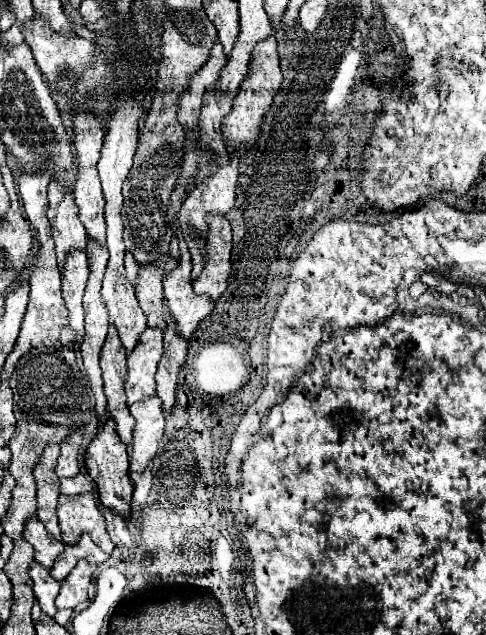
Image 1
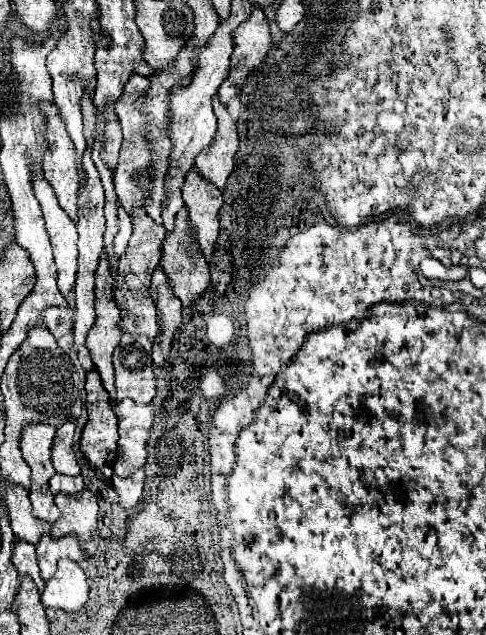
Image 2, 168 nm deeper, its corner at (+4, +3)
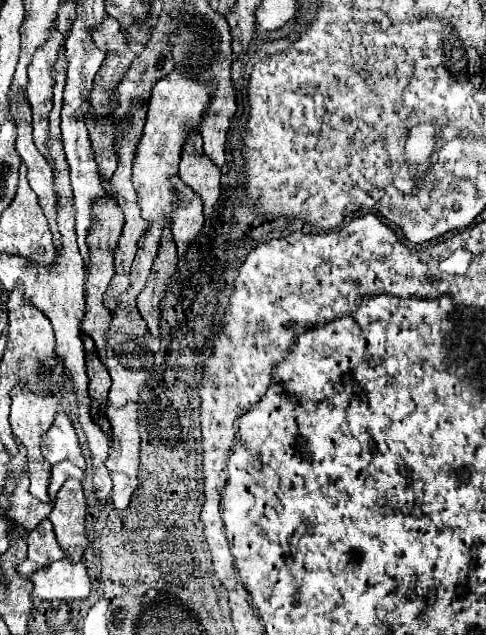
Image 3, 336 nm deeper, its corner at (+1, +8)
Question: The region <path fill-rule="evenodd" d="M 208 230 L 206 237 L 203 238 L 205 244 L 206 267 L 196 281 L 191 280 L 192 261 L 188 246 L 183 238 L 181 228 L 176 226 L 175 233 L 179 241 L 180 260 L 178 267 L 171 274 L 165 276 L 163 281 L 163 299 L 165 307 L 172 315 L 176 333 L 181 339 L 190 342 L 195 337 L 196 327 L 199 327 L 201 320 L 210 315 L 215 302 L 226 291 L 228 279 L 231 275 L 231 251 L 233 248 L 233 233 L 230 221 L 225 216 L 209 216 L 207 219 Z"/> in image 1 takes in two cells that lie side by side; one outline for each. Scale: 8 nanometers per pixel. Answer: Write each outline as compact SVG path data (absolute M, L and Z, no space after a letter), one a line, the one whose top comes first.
M209 216L207 222L208 230L203 238L206 267L198 279L193 281L193 291L196 295L209 296L215 303L226 291L231 275L233 233L230 221L225 216Z
M176 226L175 233L179 241L180 260L178 267L164 278L163 299L169 315L172 315L178 337L190 342L195 337L196 327L210 315L215 303L207 295L194 293L191 255L179 226Z

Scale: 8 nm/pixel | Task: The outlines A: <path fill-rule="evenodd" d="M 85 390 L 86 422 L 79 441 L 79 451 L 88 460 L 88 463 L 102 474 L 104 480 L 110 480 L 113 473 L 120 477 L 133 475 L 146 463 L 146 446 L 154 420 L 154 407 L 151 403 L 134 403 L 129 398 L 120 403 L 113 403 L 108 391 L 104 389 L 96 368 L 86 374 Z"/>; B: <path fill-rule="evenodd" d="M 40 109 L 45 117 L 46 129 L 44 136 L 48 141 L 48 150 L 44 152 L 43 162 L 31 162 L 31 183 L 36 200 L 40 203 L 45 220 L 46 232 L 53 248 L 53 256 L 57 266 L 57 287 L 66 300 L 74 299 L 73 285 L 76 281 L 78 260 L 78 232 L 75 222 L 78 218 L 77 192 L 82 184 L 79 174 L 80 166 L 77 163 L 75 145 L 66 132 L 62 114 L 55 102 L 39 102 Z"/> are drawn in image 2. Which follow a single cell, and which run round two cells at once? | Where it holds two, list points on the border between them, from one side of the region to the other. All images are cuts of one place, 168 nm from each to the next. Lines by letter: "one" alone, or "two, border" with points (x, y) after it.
A: two, border (112, 402), (118, 436), (115, 460), (112, 463), (114, 472)
B: two, border (41, 164), (43, 177), (51, 186), (59, 206), (75, 221)

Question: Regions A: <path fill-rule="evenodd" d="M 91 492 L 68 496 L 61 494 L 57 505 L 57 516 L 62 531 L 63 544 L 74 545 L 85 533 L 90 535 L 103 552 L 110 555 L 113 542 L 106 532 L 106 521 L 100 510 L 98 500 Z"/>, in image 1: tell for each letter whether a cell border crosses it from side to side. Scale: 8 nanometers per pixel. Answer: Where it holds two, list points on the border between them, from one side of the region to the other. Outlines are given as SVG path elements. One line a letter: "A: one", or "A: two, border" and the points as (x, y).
A: one

